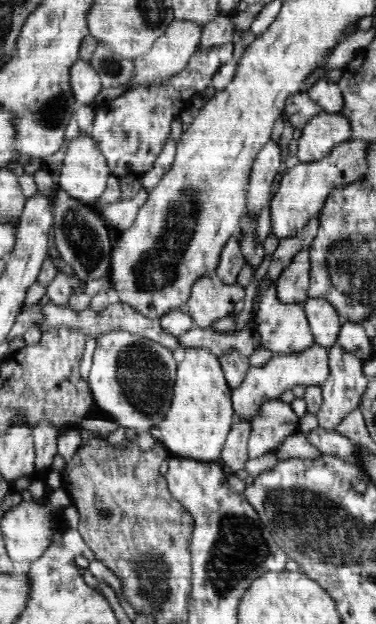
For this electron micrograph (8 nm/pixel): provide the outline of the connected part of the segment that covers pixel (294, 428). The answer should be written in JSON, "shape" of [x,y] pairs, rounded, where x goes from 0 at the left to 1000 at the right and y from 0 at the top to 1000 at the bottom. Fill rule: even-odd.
{"shape":[[[710,641],[694,647],[668,675],[660,704],[660,729],[684,736],[726,724],[763,697],[795,694],[795,668],[774,647],[742,641]]]}

